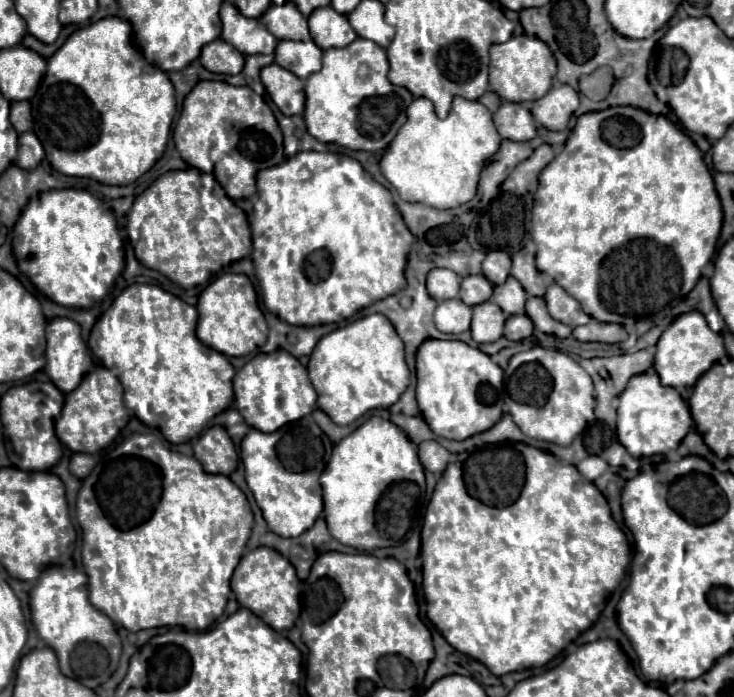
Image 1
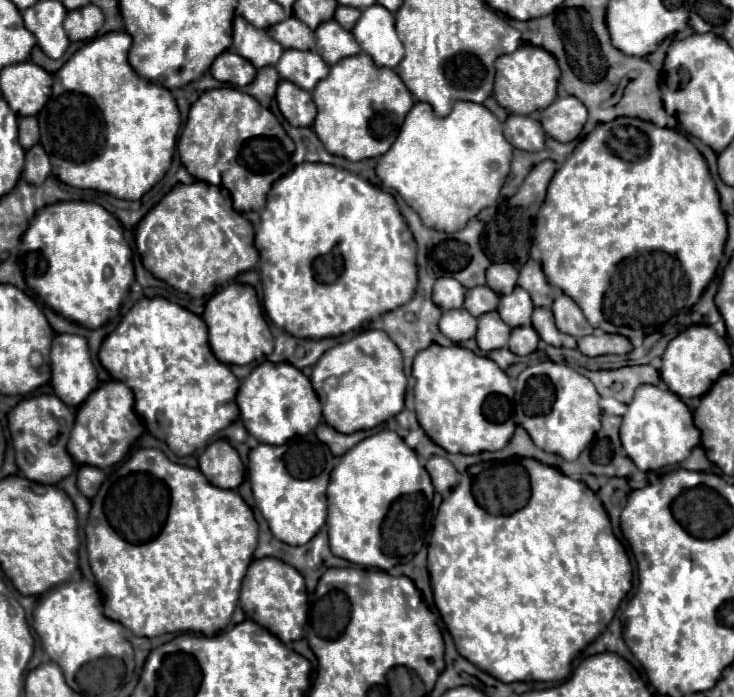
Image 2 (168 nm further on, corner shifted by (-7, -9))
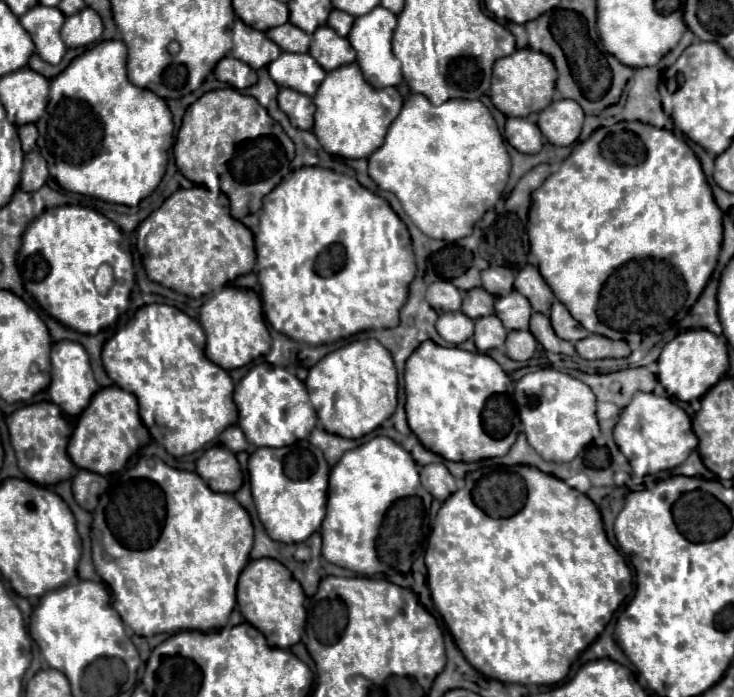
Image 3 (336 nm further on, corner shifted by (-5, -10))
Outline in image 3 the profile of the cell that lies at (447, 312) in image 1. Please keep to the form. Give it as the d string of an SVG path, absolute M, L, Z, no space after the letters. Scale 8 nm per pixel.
M444 312L436 322L436 330L446 342L460 344L474 334L474 322L462 312Z

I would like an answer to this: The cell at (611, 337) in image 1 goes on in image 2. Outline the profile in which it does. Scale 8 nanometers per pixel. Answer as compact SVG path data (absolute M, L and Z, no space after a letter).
M598 333L598 335L586 335L578 341L578 349L588 355L588 357L598 357L598 355L626 355L632 351L632 343L624 339L622 335L608 335L608 333Z

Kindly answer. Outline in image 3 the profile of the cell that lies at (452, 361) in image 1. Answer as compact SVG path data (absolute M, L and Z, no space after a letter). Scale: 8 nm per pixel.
M426 340L406 360L404 382L408 426L426 450L452 462L478 462L484 458L506 456L506 452L512 448L516 440L514 434L518 436L520 432L518 426L504 438L492 438L484 430L484 426L508 430L510 426L514 428L516 420L514 402L504 394L514 390L512 380L488 354L474 354L456 346L442 348L432 340Z

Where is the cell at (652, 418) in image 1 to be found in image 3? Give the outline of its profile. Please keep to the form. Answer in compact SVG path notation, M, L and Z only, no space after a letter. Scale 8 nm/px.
M650 392L634 394L632 402L620 414L620 420L614 428L614 440L620 452L630 462L636 476L646 476L646 474L656 474L662 470L676 468L698 446L698 438L692 430L692 422L688 414L668 398Z

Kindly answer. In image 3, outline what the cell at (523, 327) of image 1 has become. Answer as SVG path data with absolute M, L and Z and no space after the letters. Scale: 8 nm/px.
M528 330L508 332L506 356L512 360L530 360L536 350L536 340Z

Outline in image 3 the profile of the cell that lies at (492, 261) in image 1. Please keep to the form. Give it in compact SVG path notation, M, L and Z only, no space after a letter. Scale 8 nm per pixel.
M494 266L482 272L482 286L492 296L506 296L512 290L512 284L514 284L514 274L510 268Z

